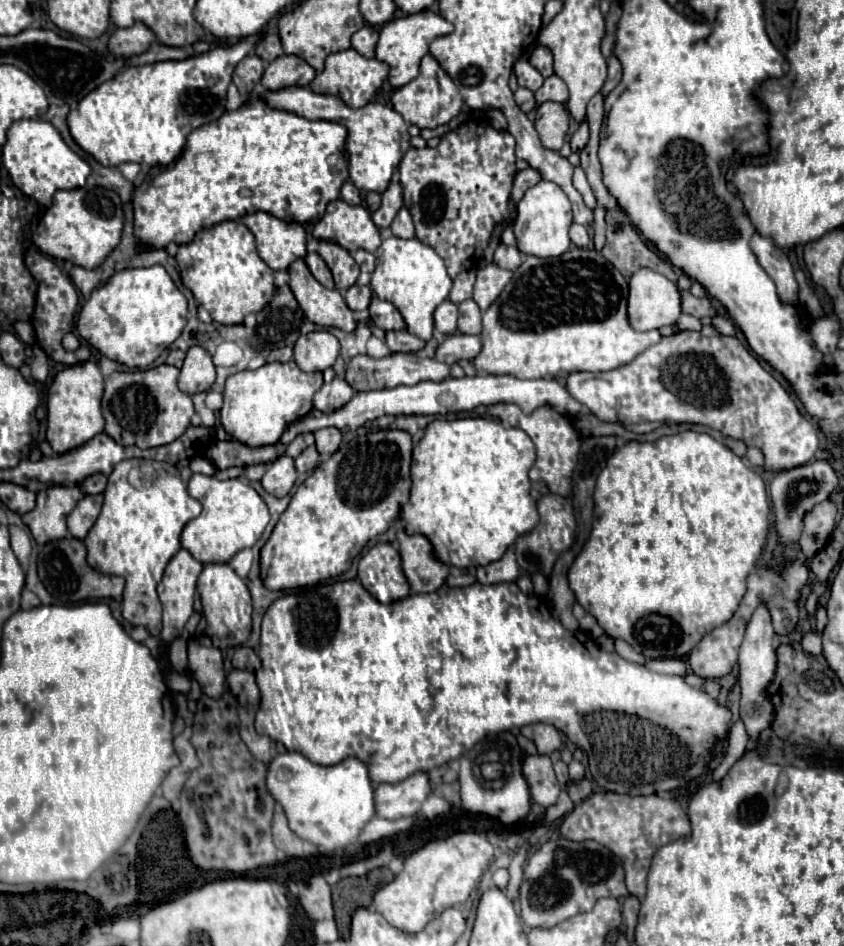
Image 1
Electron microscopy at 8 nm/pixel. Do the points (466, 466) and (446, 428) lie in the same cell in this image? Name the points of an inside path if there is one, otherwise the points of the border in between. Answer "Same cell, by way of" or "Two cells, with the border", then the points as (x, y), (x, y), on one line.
Same cell, by way of (463, 468), (446, 460)

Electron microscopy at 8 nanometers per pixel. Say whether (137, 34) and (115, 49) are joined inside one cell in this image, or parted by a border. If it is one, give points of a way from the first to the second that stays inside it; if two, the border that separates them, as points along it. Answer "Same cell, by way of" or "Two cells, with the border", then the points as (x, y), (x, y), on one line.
Same cell, by way of (127, 48)

